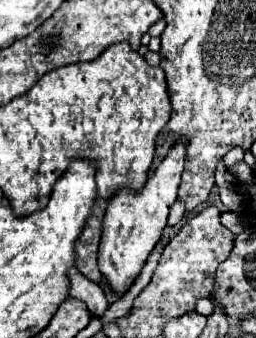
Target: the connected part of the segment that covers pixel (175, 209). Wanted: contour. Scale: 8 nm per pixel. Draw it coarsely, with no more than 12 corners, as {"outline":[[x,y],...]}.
{"outline":[[177,198],[169,212],[169,226],[183,218],[185,214],[185,204]]}

